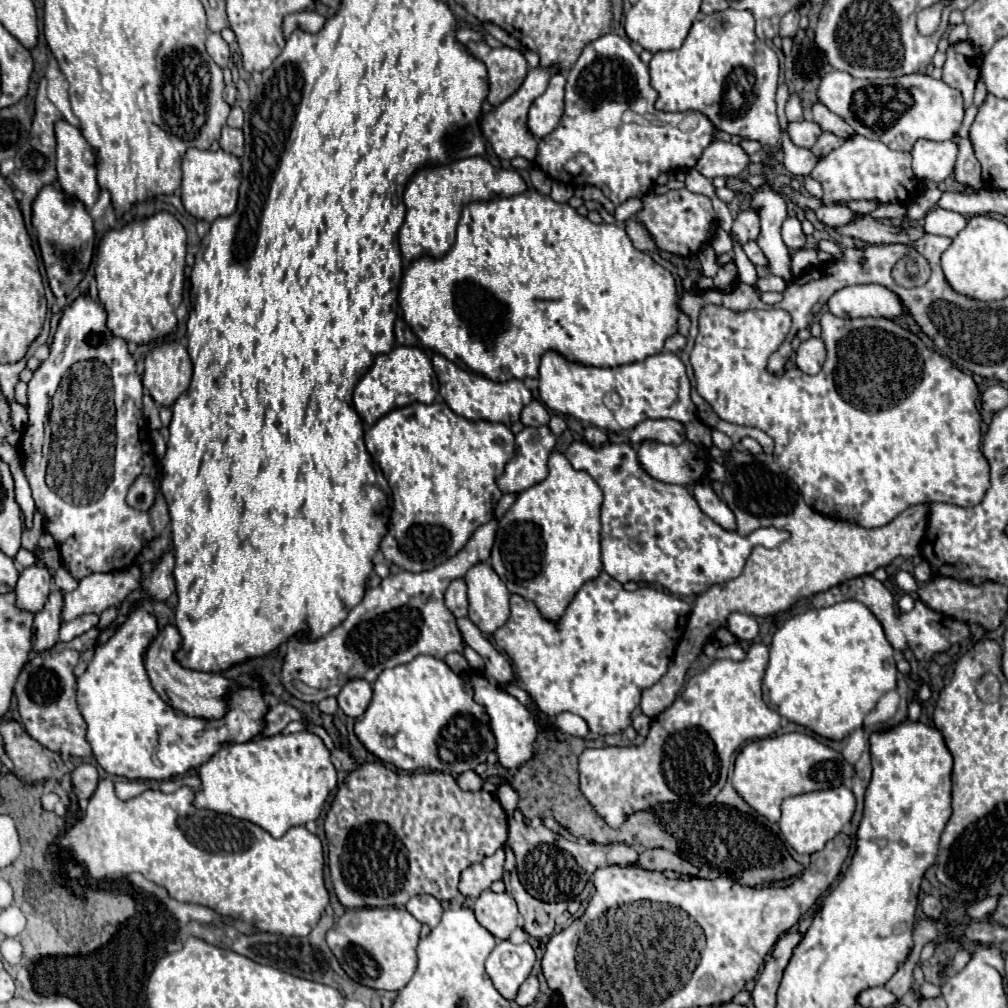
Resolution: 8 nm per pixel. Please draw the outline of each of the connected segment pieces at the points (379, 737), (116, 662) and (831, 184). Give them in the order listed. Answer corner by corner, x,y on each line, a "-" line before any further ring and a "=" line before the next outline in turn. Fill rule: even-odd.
428,654
380,672
374,682
372,702
354,724
354,732
368,752
408,772
426,768
460,774
474,770
496,750
490,716
474,700
468,678
456,674
444,660
=
136,608
108,642
96,646
86,672
78,678
78,708
88,724
88,740
94,756
108,774
124,776
128,780
168,780
172,776
186,774
190,768
200,768
202,764
206,764
226,744
244,744
256,738
264,728
262,718
266,712
266,704
262,702
258,680
254,680
252,688
236,686
232,690
230,712
228,716
224,716
224,720
196,720
184,716
182,712
176,712
170,706
164,706
164,700
160,700
160,696
152,690
142,662
148,642
156,636
156,618
146,608
=
864,136
848,138
840,148
820,158
812,170
812,178
824,188
824,204
848,204
852,200
876,200
880,204
910,204
918,194
918,180
910,168
910,152
890,150
882,142

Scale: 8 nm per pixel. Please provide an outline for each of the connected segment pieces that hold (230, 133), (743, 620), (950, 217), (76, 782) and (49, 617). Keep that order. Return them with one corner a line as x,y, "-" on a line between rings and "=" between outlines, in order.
224,126
224,132
220,136
220,146
222,150
234,154
234,156
244,156
244,132
238,128
=
730,614
728,618
728,630
738,638
752,642
758,636
758,622
748,614
=
932,208
926,218
924,218
924,230
928,234
940,234
940,236
948,236
954,238
960,230
966,228
968,220
952,210
944,210
944,208
=
76,764
76,768
72,770
70,778
72,778
74,792
82,800
88,800
94,794
94,790
98,786
98,780
100,780
96,768
90,766
90,764
=
60,590
50,592
44,608
34,616
34,650
42,652
44,648
52,648
58,642
58,630
62,624
60,612
64,606
64,598

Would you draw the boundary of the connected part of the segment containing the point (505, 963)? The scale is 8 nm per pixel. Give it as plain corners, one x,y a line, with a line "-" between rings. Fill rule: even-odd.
502,940
488,956
486,972
492,978
496,990
506,1000
514,1000
520,984
530,976
534,964
536,952
528,942
512,944
508,940

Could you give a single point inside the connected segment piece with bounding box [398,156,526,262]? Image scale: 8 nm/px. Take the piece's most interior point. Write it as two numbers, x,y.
434,197

